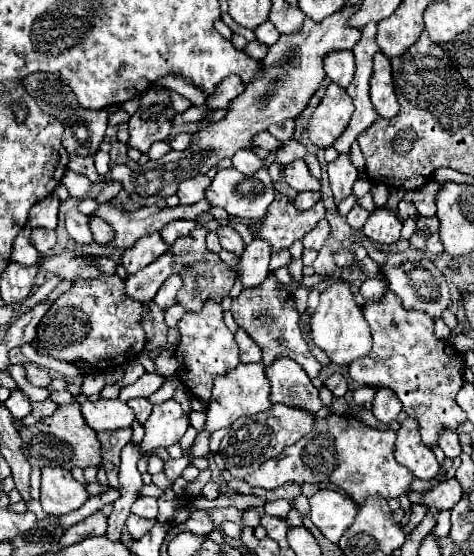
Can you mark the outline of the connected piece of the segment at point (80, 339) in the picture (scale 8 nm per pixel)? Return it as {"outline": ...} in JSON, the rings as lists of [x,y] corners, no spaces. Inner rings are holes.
{"outline":[[[101,275],[95,281],[75,281],[37,327],[37,349],[41,355],[73,363],[85,361],[99,371],[123,365],[131,355],[139,355],[145,347],[145,331],[141,329],[143,305],[125,295],[125,283],[117,275]]]}

